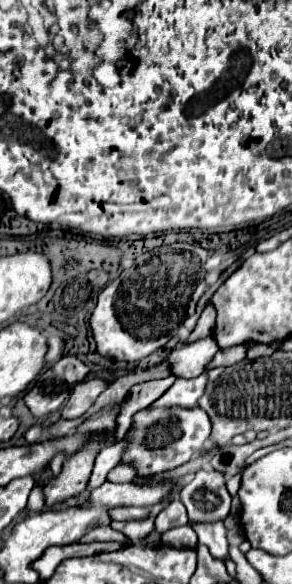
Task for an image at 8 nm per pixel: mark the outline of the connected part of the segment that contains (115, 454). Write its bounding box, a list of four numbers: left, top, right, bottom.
[88,435,130,489]

